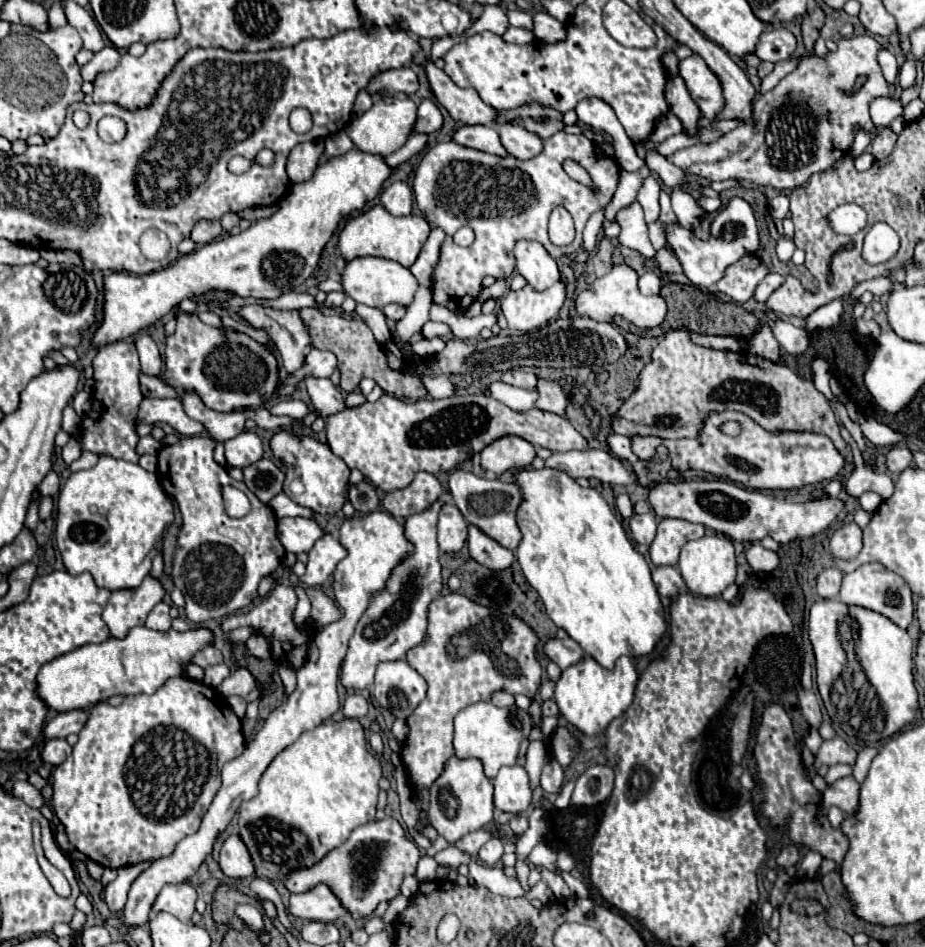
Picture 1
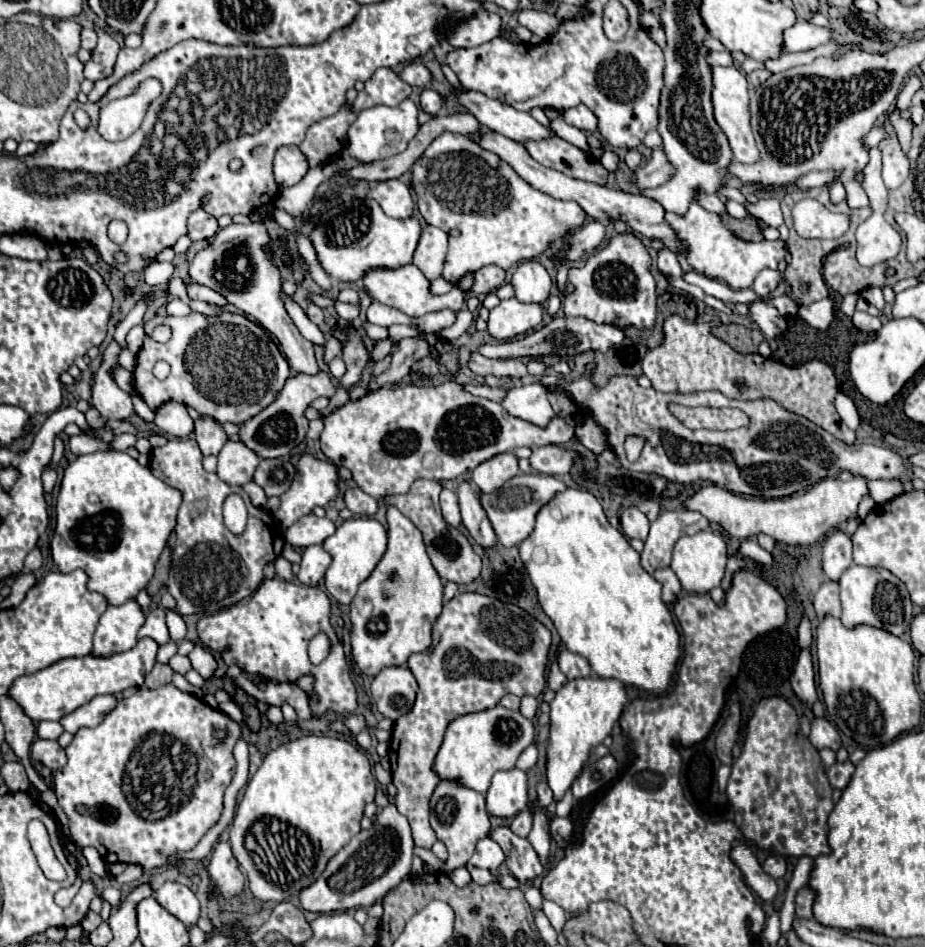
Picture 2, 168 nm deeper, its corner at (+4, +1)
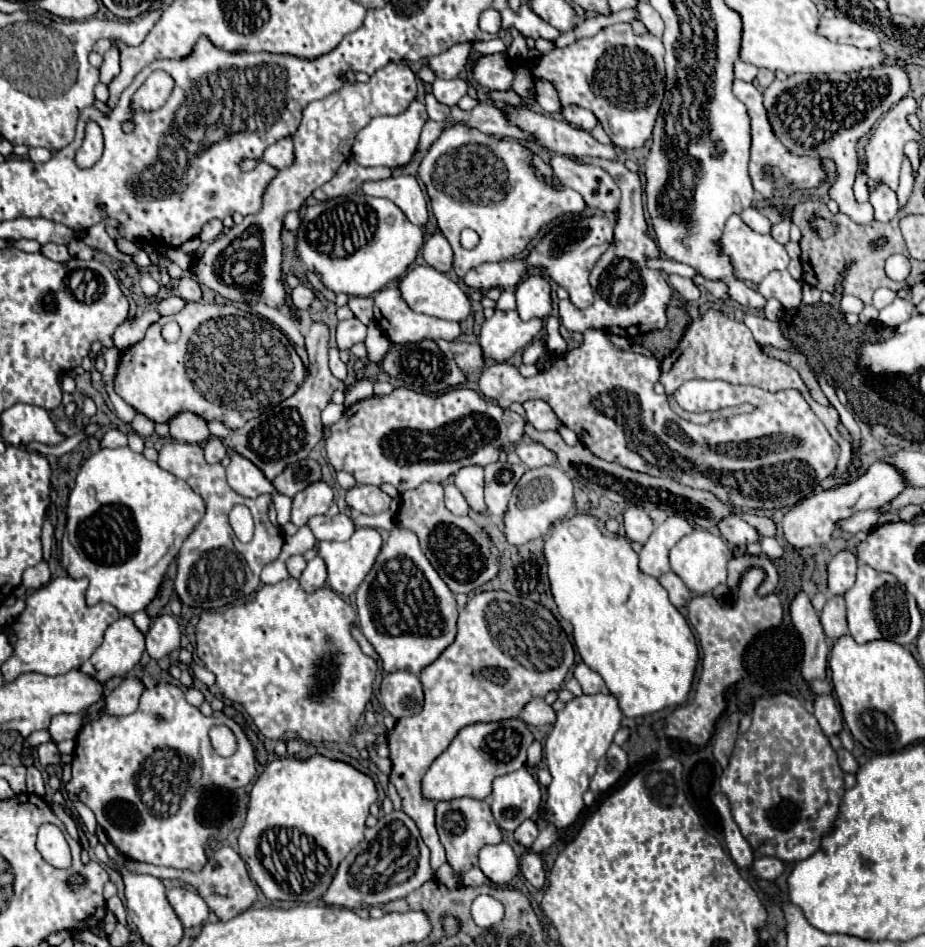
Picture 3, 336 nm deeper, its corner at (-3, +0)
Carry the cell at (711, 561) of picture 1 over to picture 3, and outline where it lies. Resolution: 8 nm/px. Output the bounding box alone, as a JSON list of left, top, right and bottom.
[670,529,732,595]

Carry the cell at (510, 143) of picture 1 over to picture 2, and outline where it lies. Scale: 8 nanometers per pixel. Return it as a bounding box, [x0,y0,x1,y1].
[525,136,609,186]

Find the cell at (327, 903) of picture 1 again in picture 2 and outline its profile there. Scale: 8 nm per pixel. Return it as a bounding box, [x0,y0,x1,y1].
[299,804,413,912]

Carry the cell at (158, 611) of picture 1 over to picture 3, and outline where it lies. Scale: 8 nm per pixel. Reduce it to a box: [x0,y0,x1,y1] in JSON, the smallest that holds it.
[146,615,180,659]

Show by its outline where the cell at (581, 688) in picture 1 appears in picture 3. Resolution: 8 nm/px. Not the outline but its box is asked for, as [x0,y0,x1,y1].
[542,693,622,831]

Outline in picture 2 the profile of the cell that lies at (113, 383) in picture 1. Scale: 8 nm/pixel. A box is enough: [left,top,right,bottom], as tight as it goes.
[113,368,133,390]

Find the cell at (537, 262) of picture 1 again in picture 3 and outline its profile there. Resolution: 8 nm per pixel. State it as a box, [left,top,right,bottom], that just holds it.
[516,275,552,321]

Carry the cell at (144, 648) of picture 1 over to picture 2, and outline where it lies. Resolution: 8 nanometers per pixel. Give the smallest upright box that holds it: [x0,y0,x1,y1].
[9,638,157,720]

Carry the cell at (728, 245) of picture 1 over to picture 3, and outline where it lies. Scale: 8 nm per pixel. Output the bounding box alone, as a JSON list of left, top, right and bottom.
[530,155,562,189]

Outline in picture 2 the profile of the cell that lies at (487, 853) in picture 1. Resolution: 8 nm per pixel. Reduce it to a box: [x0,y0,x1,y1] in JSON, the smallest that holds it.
[471,838,505,870]

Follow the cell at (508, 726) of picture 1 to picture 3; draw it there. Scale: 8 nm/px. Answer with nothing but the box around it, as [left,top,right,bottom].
[422,717,532,801]

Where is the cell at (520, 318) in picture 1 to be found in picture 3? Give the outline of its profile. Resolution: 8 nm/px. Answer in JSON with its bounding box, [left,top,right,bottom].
[480,309,542,361]

